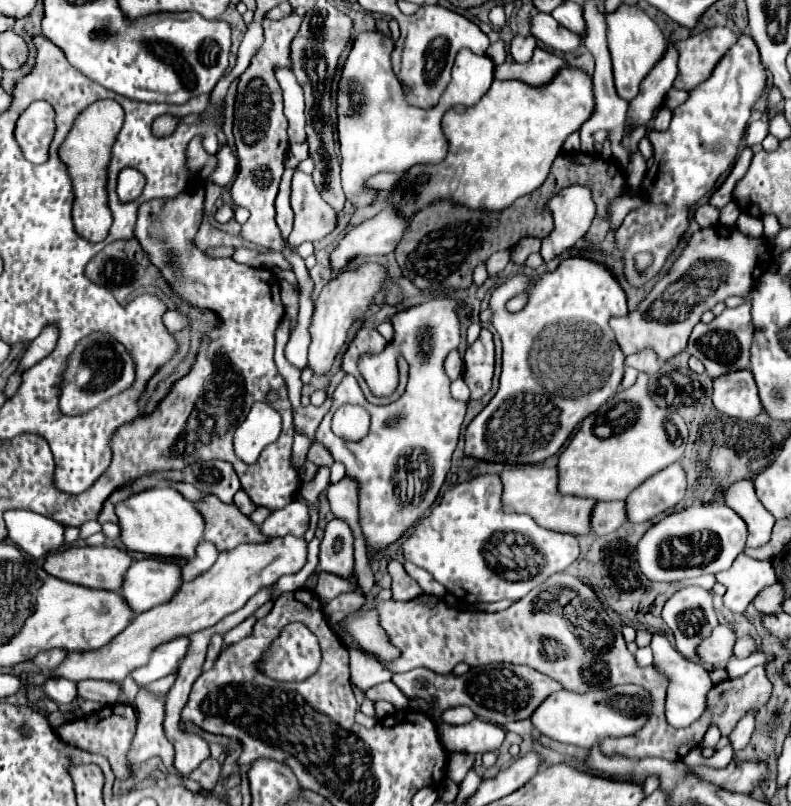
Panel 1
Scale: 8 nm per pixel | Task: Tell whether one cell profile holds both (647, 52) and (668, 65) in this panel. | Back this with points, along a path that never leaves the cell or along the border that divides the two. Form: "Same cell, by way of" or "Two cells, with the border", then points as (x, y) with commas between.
Two cells, with the border (629, 104), (637, 97), (641, 82), (646, 77), (647, 72), (650, 72), (651, 68), (662, 58), (669, 42)

